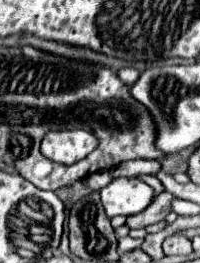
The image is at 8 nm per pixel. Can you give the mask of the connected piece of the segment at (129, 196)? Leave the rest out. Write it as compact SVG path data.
M114 179L100 189L100 199L108 217L128 217L144 211L152 203L154 191L140 179Z

